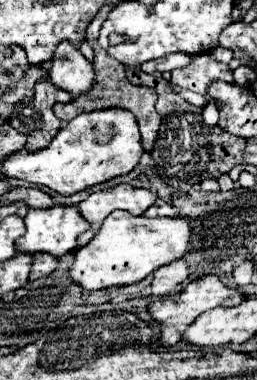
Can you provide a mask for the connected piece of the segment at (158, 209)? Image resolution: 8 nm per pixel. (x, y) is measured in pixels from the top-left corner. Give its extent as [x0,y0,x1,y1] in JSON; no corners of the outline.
[146,200,178,216]

